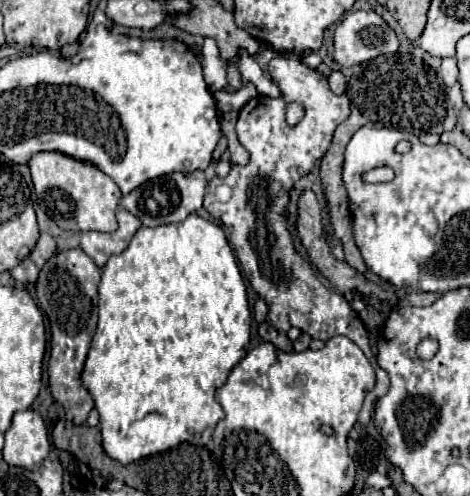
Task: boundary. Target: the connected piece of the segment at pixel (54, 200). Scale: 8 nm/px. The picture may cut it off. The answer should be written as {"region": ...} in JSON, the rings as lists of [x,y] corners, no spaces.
{"region":[[[38,152],[32,156],[28,166],[32,172],[34,190],[38,194],[38,204],[62,230],[114,232],[118,228],[116,208],[122,198],[120,188],[96,166],[72,160],[58,152]]]}

